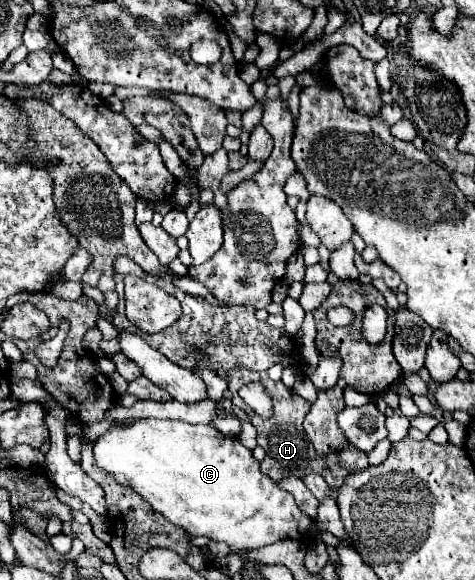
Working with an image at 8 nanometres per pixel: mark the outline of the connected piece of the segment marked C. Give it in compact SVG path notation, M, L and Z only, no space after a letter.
M122 419L118 425L110 427L106 433L102 433L96 443L94 443L94 457L96 457L96 463L100 469L108 471L116 483L120 483L122 487L128 487L132 491L136 491L138 495L142 495L142 499L146 503L150 503L150 507L158 513L162 513L170 523L186 529L190 535L206 535L214 541L224 541L230 545L232 551L236 549L258 549L258 547L264 547L264 545L270 545L274 541L280 541L280 539L306 539L306 533L308 533L308 527L312 525L312 519L306 517L298 505L294 503L294 497L276 487L276 483L266 477L262 471L260 471L260 463L252 457L252 451L246 449L238 439L228 439L224 437L214 425L190 425L186 421L170 421L170 419Z

